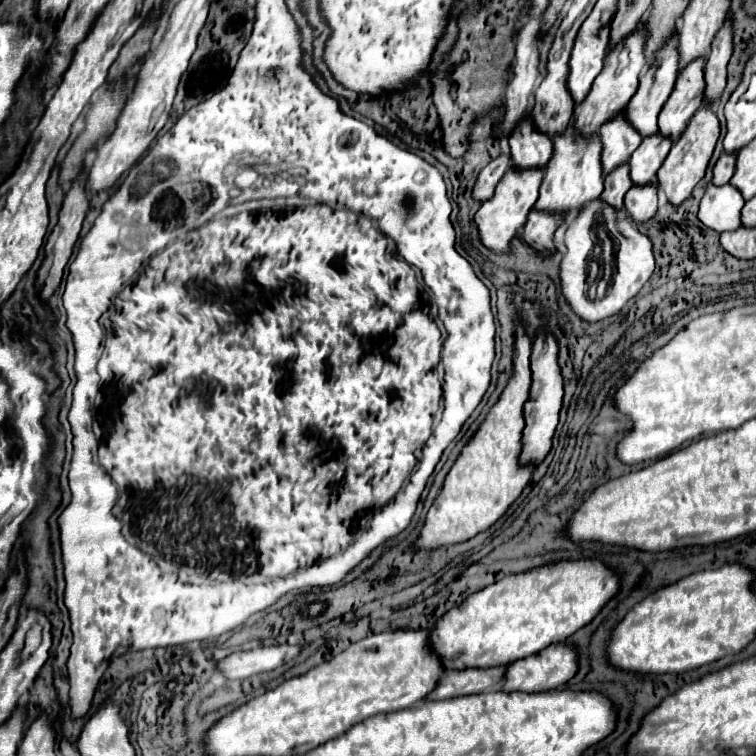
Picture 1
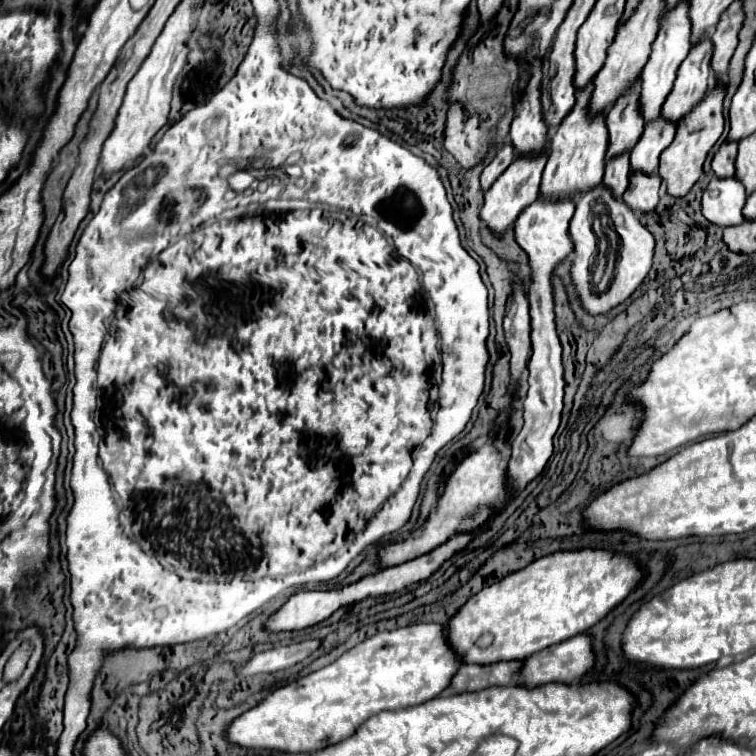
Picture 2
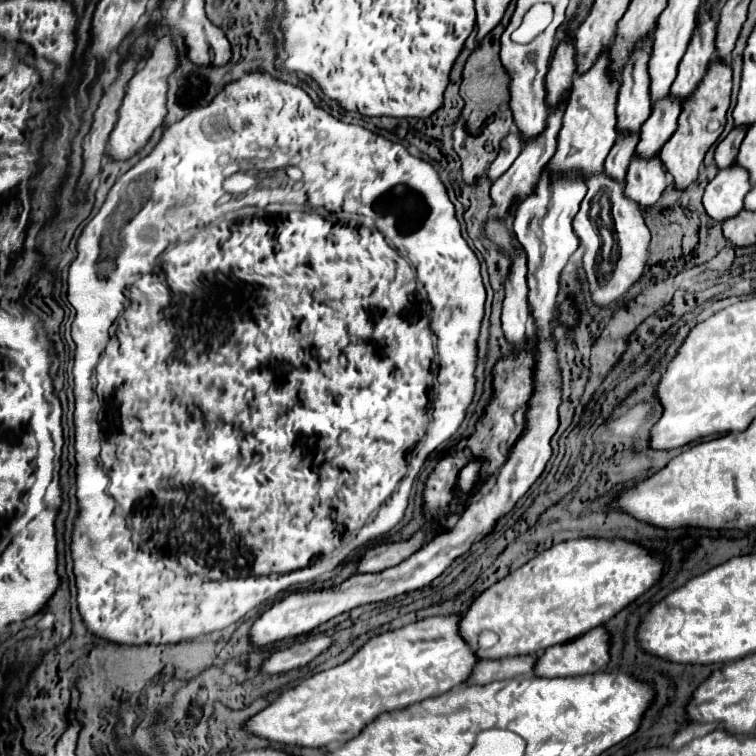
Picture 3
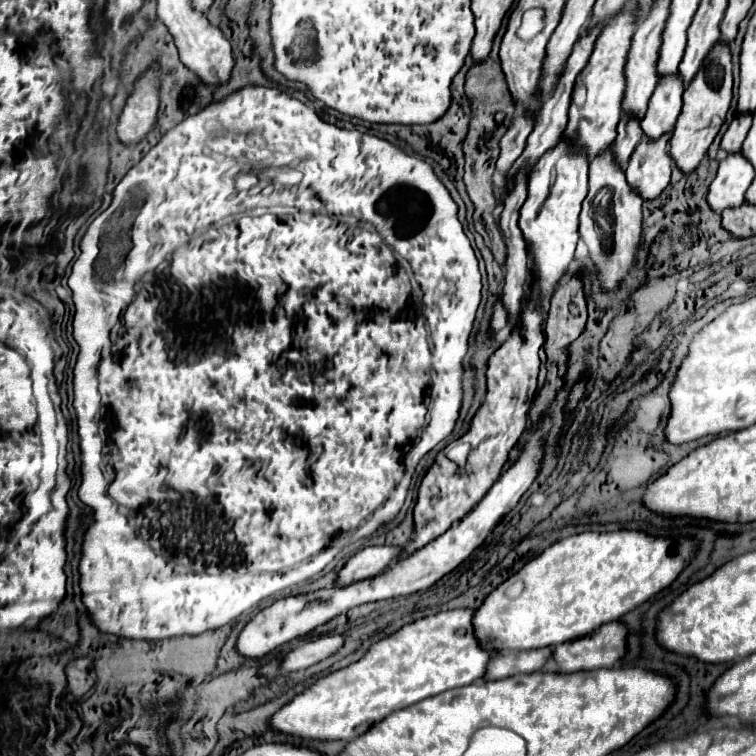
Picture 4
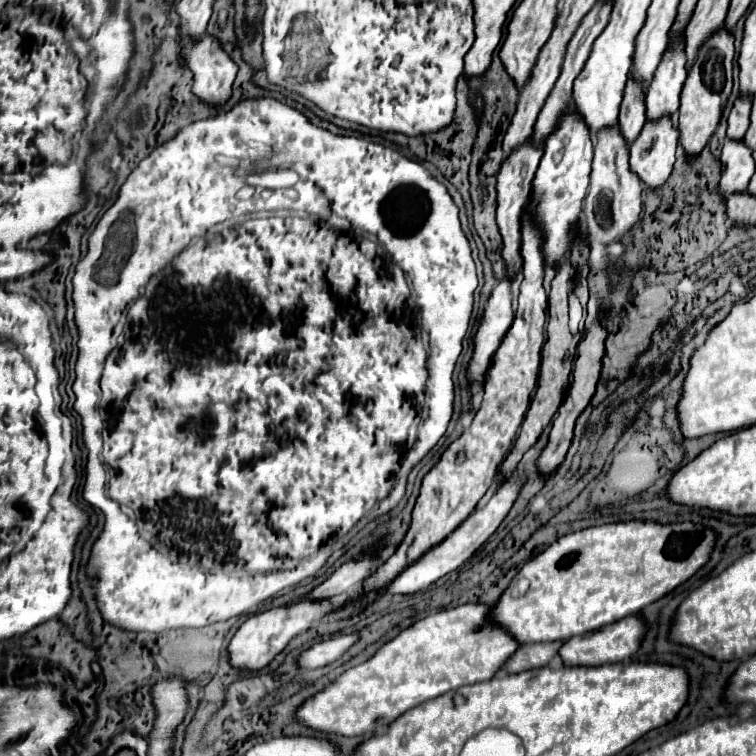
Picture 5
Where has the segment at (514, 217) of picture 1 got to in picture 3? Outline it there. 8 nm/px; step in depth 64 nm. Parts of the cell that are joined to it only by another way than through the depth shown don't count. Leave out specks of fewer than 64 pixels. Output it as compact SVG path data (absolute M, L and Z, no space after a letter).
M566 102L560 104L560 108L550 108L550 112L548 112L548 128L544 128L544 132L540 132L540 136L536 136L536 140L528 140L528 144L524 144L524 150L516 158L516 164L512 164L512 168L508 168L508 172L504 172L504 176L500 176L494 182L490 194L492 194L494 204L500 208L500 212L498 212L500 218L504 218L506 212L510 210L512 198L518 196L520 202L522 202L534 190L542 168L552 158L552 152L556 152L556 134L560 132L560 124L562 124L562 118L564 118L564 108L566 108Z

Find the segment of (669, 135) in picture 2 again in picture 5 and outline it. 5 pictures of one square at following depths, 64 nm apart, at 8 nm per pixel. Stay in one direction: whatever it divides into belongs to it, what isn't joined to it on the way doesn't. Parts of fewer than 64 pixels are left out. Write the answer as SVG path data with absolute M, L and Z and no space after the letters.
M682 32L680 34L680 52L676 52L676 56L668 56L668 52L664 50L660 68L656 68L656 76L652 78L652 88L648 88L648 92L646 92L646 118L648 120L660 118L664 114L674 116L678 112L678 106L680 106L678 98L680 98L684 80L686 80L686 56L684 56L684 32Z

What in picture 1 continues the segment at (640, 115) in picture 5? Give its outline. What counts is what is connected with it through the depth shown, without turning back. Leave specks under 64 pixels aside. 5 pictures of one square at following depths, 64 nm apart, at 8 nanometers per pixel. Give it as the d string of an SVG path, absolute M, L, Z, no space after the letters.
M620 164L620 168L616 168L616 172L608 174L604 178L604 192L602 192L602 200L606 200L608 204L622 208L622 198L628 192L628 188L632 186L630 180L630 170L628 164Z

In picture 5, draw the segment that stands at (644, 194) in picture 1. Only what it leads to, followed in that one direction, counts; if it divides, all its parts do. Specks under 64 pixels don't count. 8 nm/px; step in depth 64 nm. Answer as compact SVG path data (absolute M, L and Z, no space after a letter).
M672 116L646 120L640 138L636 138L630 148L632 172L636 172L648 188L662 186L672 172L676 146L678 128Z

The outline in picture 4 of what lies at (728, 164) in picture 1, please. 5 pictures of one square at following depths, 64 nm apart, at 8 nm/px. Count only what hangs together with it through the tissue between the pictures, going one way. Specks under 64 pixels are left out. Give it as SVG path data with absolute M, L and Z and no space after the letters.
M738 112L722 138L722 148L726 152L738 152L746 134L748 134L750 124L752 124L752 116L748 112Z

